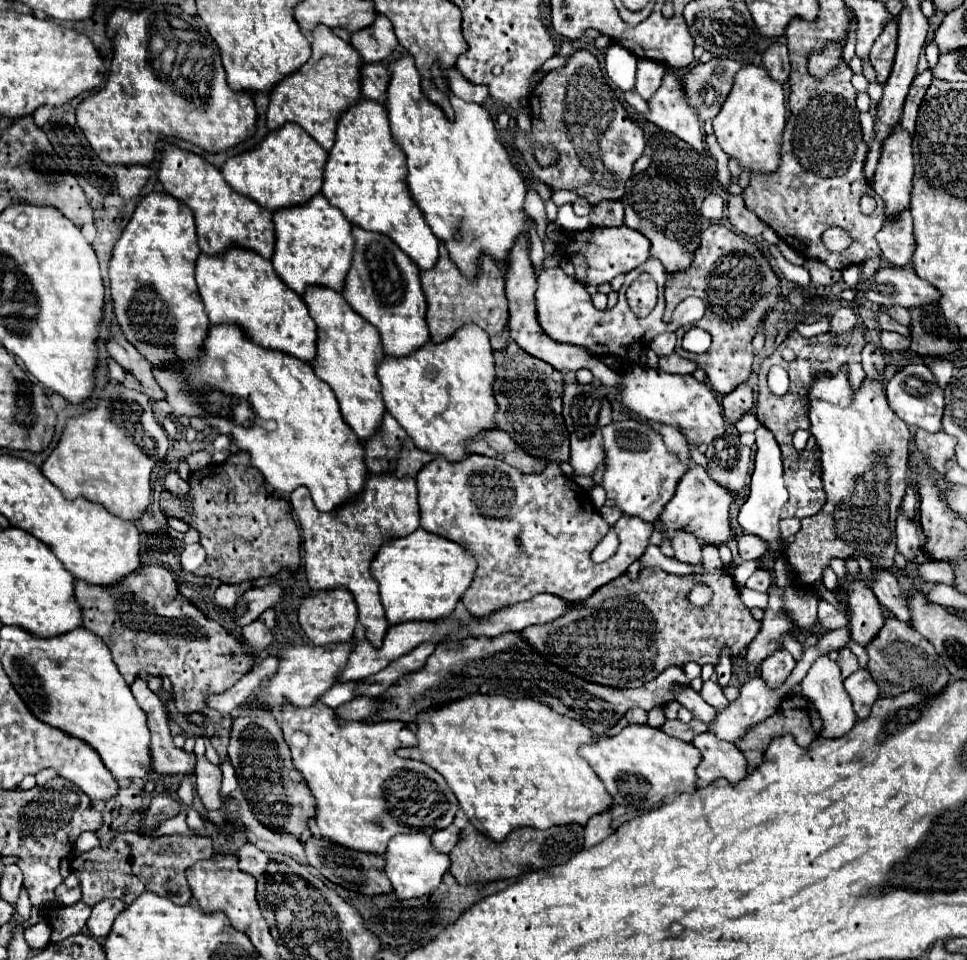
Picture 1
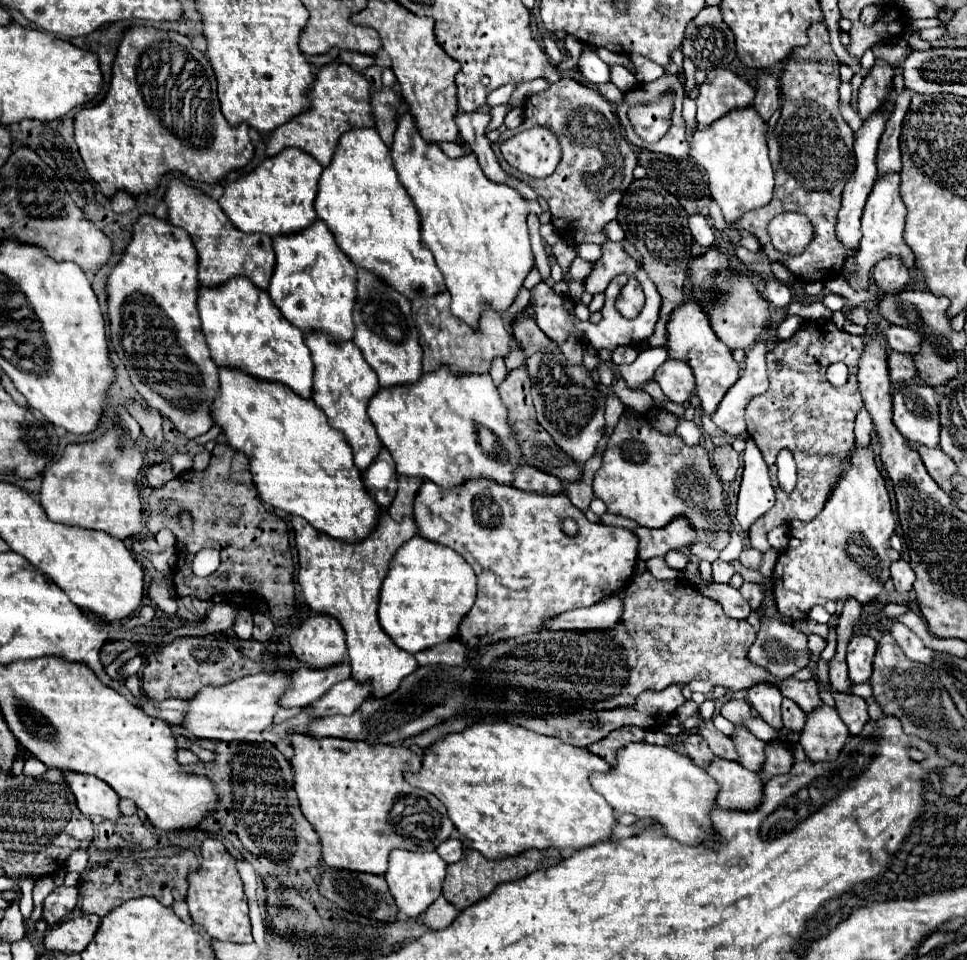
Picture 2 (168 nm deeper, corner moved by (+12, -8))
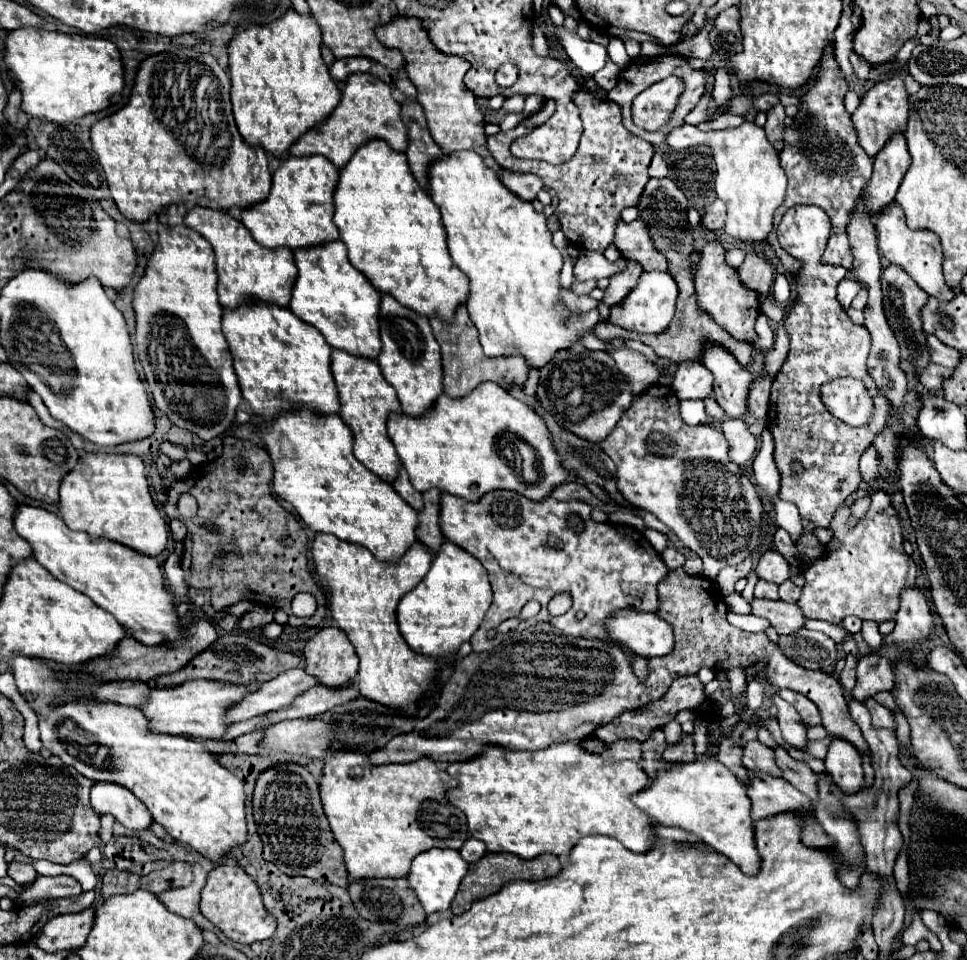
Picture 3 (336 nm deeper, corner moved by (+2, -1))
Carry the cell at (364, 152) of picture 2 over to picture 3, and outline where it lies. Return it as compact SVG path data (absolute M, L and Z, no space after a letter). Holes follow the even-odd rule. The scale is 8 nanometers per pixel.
M381 140L361 146L349 164L341 168L339 184L335 188L335 224L341 242L349 250L349 262L375 286L377 292L393 296L399 304L405 304L425 318L437 316L445 324L453 322L457 308L467 302L469 278L453 264L445 242L445 228L441 226L441 212L413 178L405 154L391 150L389 144Z

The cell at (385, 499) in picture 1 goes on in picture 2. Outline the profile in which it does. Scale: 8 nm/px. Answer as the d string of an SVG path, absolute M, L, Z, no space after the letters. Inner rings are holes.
M381 509L379 521L369 537L355 543L339 541L325 533L313 533L313 527L301 517L291 517L291 525L299 553L297 581L301 585L303 599L315 613L333 615L341 623L349 649L351 677L355 681L371 681L375 697L395 691L399 681L417 669L417 661L411 653L399 649L387 633L383 633L377 621L379 587L393 553L417 533L415 521L411 517L395 521L385 509Z

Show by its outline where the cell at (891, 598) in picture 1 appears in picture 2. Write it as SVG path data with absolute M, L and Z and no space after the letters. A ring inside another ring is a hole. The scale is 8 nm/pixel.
M893 619L893 623L891 623L891 637L895 637L895 641L899 643L899 647L903 649L903 653L909 659L919 661L919 663L927 663L927 665L931 663L931 659L933 659L935 653L931 649L927 649L921 643L921 639L909 627L905 627L903 623L899 623L897 619Z

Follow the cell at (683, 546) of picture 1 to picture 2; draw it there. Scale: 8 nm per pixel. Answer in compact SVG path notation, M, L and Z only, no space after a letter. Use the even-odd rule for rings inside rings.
M693 561L687 563L687 575L681 575L681 579L689 581L695 585L695 589L709 599L715 599L717 603L721 603L723 611L733 617L733 619L747 619L751 613L749 603L741 597L741 593L737 589L733 589L731 585L721 585L721 583L711 583L705 581L697 569L697 565Z

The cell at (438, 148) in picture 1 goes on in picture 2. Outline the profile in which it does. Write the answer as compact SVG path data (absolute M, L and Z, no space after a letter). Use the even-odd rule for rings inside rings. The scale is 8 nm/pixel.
M409 111L397 117L391 157L399 181L407 189L421 215L421 241L433 253L437 267L445 277L447 291L451 293L453 315L475 327L483 303L489 303L497 311L507 309L517 297L517 291L523 285L527 273L535 265L527 233L527 213L541 209L539 203L525 201L513 187L491 181L475 159L475 153L467 153L457 159L447 157L437 143L429 143L419 135L415 119Z

